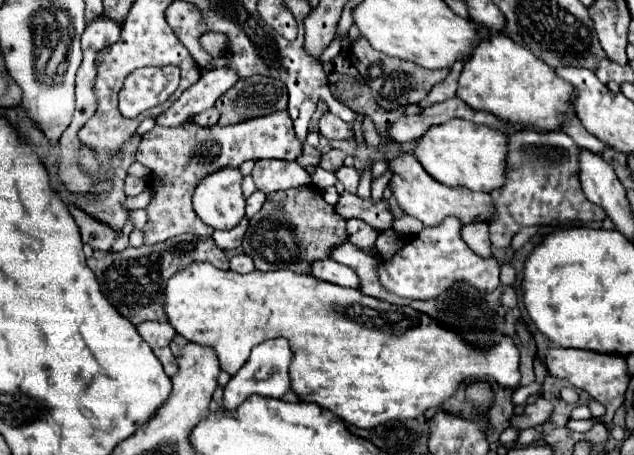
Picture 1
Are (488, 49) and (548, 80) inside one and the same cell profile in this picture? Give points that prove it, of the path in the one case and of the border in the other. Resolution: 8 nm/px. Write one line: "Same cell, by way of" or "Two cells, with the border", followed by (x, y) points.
Same cell, by way of (518, 69)

